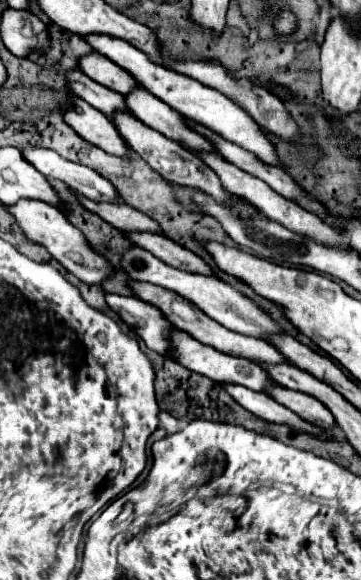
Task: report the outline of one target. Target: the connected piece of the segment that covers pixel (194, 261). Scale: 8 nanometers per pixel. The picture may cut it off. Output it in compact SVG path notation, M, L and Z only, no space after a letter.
M130 233L128 235L130 241L146 251L150 251L152 255L156 255L158 259L162 259L164 263L188 271L188 273L202 273L202 275L214 275L212 267L198 257L196 253L184 249L182 245L174 243L168 237L160 237L160 235L152 235L152 233Z

